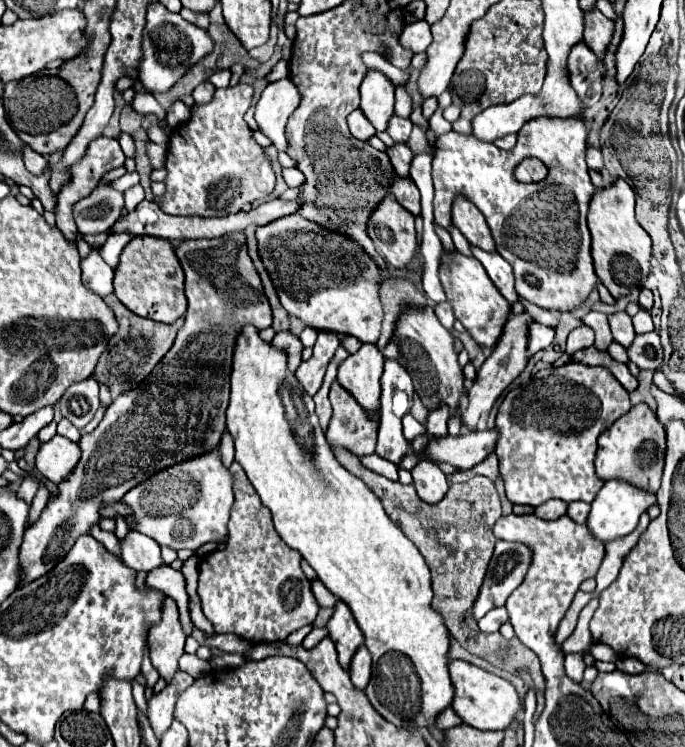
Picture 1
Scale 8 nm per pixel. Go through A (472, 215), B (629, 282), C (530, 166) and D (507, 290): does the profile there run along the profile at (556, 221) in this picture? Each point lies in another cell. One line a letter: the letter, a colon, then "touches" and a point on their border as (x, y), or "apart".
A: touches (480, 213)
B: touches (590, 239)
C: touches (535, 181)
D: touches (512, 271)

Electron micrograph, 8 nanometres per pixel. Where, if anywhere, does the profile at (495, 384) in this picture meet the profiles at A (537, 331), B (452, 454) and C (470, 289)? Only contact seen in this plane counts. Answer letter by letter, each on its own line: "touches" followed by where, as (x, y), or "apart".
A: touches (526, 339)
B: touches (469, 431)
C: touches (500, 332)

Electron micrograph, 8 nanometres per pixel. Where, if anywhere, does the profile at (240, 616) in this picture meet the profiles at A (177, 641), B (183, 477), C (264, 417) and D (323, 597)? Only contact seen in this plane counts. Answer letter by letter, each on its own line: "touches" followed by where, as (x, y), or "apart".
A: apart
B: touches (233, 501)
C: touches (268, 510)
D: touches (314, 596)

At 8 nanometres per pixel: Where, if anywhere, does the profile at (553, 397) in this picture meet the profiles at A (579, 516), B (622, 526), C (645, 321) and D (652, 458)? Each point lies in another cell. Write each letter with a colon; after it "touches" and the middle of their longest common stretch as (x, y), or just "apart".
A: touches (579, 500)
B: touches (597, 492)
C: apart
D: touches (597, 444)

